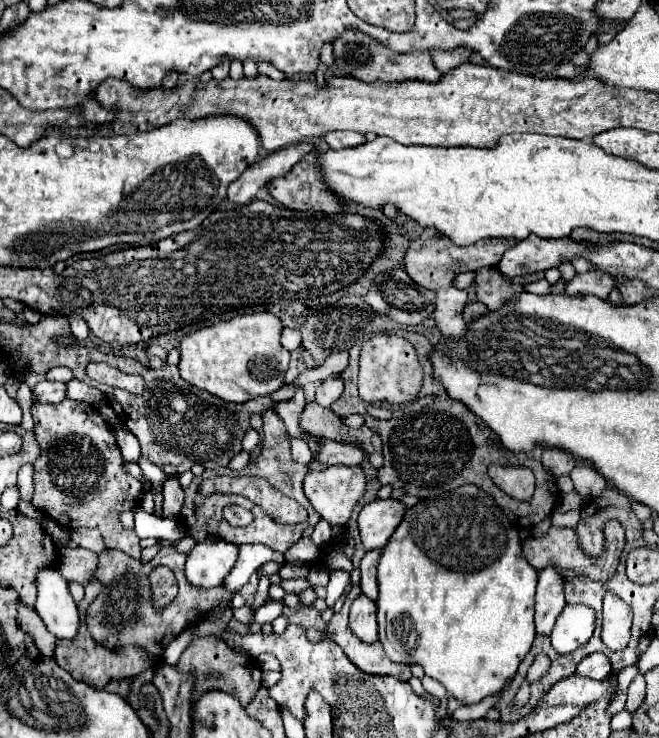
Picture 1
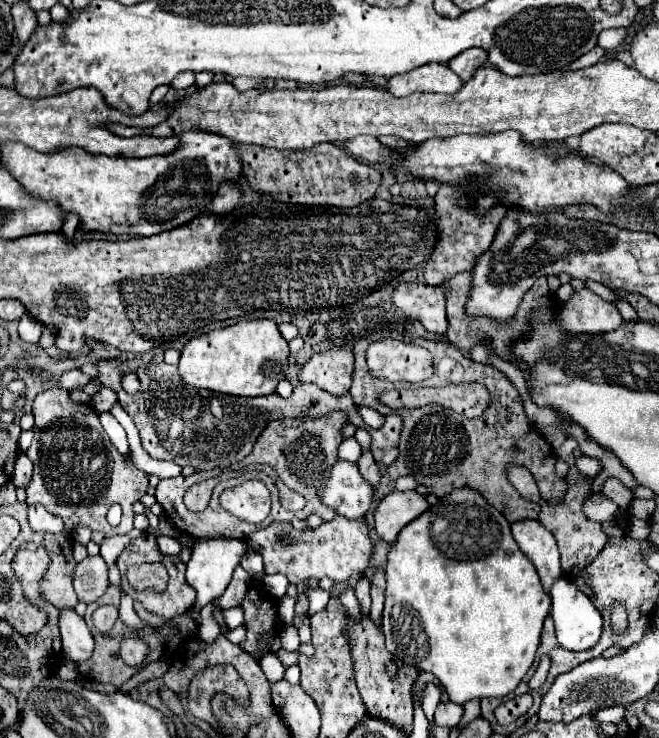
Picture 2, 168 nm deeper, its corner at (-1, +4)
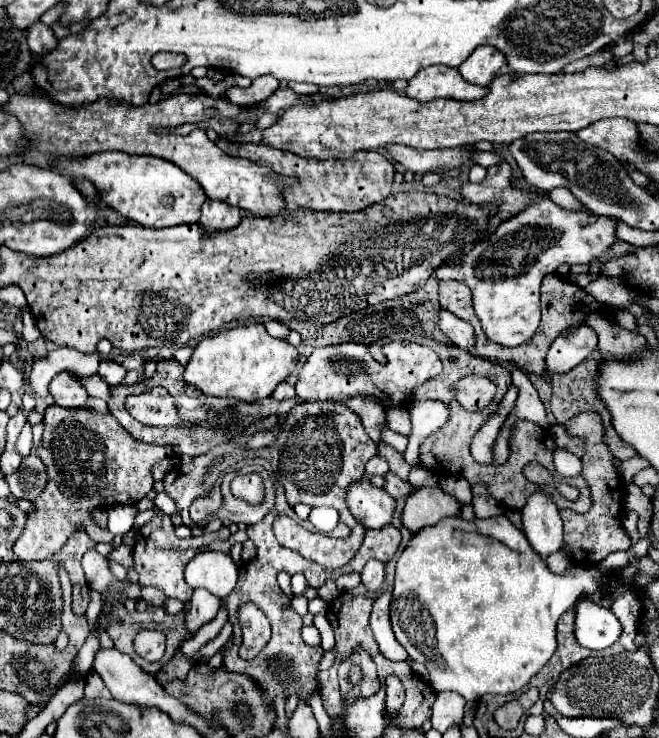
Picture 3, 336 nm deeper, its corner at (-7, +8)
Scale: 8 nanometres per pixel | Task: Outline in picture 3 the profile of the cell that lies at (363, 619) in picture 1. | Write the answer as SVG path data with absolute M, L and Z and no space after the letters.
M368 560L368 564L362 570L362 584L368 588L368 592L378 592L384 582L384 564L380 560Z

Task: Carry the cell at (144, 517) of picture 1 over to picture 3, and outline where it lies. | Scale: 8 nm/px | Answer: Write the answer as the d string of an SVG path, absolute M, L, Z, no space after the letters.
M114 506L108 510L108 530L112 534L120 534L124 536L126 532L132 530L134 520L138 516L138 508L136 506Z

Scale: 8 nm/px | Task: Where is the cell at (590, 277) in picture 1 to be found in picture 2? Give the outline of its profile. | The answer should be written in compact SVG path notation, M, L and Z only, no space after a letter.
M576 290L560 312L558 330L580 336L580 334L606 334L622 326L622 316L614 304L602 300L592 290Z

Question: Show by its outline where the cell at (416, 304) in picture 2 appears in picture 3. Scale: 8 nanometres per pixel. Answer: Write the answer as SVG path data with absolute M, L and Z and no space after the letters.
M440 310L440 330L450 338L452 344L470 350L472 348L472 340L474 340L474 332L472 326L464 320L460 320L458 316L454 316L448 310Z

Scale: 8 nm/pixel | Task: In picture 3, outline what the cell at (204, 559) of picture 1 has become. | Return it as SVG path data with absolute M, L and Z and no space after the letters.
M204 552L186 566L186 582L192 588L206 588L214 596L226 598L238 582L238 568L224 552Z

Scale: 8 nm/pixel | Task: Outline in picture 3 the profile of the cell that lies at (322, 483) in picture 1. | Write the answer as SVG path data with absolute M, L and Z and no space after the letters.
M360 478L348 486L346 506L366 528L382 528L384 524L390 524L396 502L386 490L372 486L366 478Z

